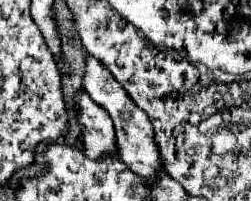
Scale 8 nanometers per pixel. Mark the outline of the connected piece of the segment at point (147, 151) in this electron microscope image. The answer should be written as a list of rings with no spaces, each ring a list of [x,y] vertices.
[[[87,56],[87,72],[85,72],[85,80],[83,80],[85,92],[89,94],[89,98],[99,104],[101,108],[107,110],[107,114],[111,116],[113,124],[115,124],[115,134],[117,134],[117,152],[119,158],[129,166],[131,172],[135,172],[137,176],[141,176],[145,180],[145,184],[153,184],[157,180],[157,174],[163,172],[163,164],[161,164],[161,154],[159,148],[155,144],[155,136],[153,136],[153,126],[147,120],[147,114],[135,106],[135,102],[127,96],[127,92],[123,90],[121,84],[115,84],[111,72],[99,64],[99,60]]]

